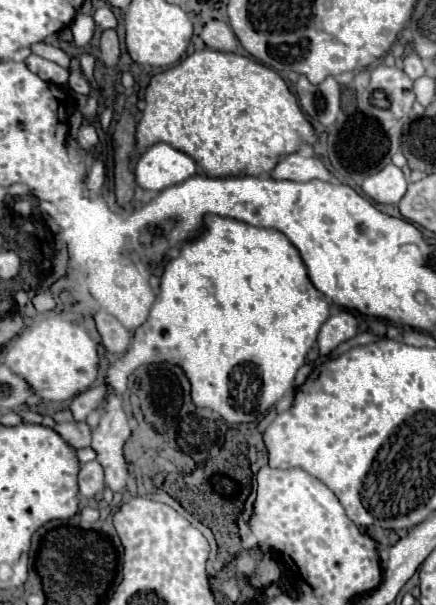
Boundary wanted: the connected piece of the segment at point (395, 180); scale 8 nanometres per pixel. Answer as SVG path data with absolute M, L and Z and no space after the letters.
M388 164L378 174L366 178L366 182L362 184L362 190L368 198L380 204L398 204L406 194L406 178L400 168L396 168L394 164Z

